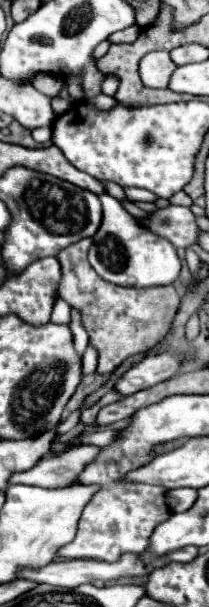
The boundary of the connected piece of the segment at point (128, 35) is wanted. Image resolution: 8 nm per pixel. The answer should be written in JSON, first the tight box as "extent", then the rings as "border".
{"extent":[108,26,138,44],"border":[[[132,26],[132,28],[126,28],[126,30],[120,30],[116,34],[112,34],[108,40],[112,40],[112,44],[120,44],[120,42],[134,42],[136,36],[138,36],[138,26]]]}

